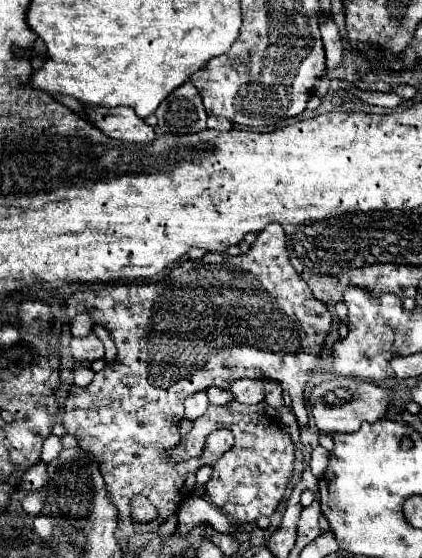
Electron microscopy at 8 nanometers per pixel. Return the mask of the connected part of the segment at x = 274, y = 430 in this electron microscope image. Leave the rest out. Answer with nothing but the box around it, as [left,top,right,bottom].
[168,406,295,522]

